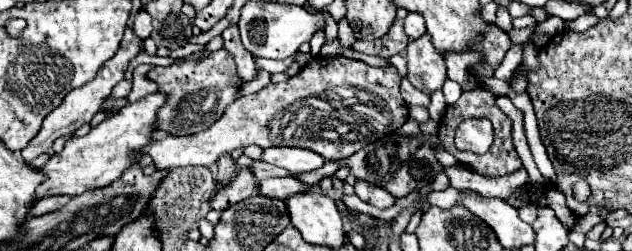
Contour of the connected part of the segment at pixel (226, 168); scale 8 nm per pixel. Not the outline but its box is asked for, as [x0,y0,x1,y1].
[218,155,236,185]

